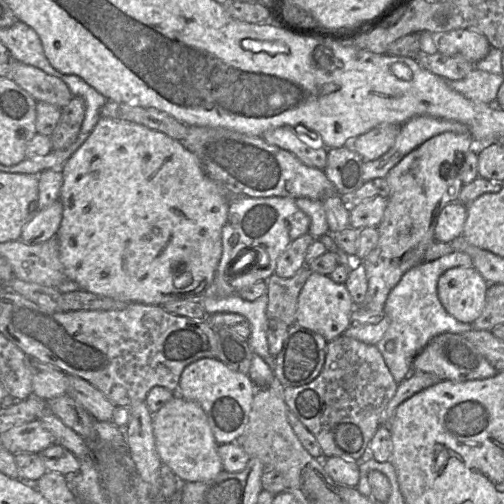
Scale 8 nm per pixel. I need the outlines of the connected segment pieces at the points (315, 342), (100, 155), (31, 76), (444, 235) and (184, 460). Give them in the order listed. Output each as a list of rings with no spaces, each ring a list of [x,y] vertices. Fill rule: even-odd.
[[[297,324],[290,326],[282,349],[275,357],[275,380],[283,387],[312,382],[323,369],[327,344],[316,332]]]
[[[101,117],[98,123],[95,125],[94,129],[92,130],[92,132],[83,142],[83,144],[62,165],[60,170],[63,176],[63,184],[61,187],[59,200],[61,201],[63,205],[63,216],[62,216],[61,224],[60,224],[56,237],[59,241],[59,246],[60,246],[60,260],[61,260],[61,263],[63,264],[68,280],[71,280],[77,283],[81,290],[84,290],[93,294],[111,297],[120,301],[126,301],[126,302],[131,302],[131,303],[141,303],[141,304],[148,304],[148,305],[162,306],[169,301],[182,300],[182,299],[201,300],[204,296],[211,294],[211,284],[214,279],[215,270],[217,268],[217,265],[222,255],[222,228],[228,219],[228,209],[230,205],[230,200],[226,193],[226,190],[220,184],[218,184],[216,181],[214,181],[212,178],[208,176],[202,163],[197,158],[197,156],[194,153],[192,153],[190,150],[188,150],[182,142],[172,139],[171,137],[167,136],[166,134],[160,131],[149,129],[140,124],[136,124],[136,123],[124,121],[124,120]]]
[[[16,60],[11,61],[9,77],[37,102],[46,102],[62,109],[73,97],[66,83],[60,78]]]
[[[451,202],[439,212],[434,228],[437,242],[449,243],[462,236],[467,218],[467,207],[459,202]]]
[[[179,394],[152,415],[153,433],[157,454],[180,483],[202,482],[215,478],[223,466],[218,455],[218,443],[210,429],[208,418],[201,406]]]

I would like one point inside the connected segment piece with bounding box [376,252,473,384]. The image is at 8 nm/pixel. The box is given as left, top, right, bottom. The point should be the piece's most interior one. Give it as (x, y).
(415, 314)

